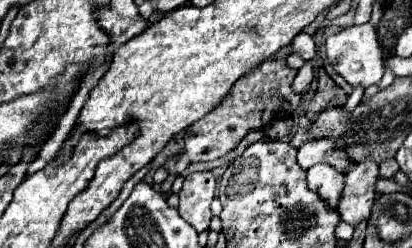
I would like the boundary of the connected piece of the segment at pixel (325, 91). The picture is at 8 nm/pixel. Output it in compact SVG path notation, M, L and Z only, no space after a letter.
M321 68L321 70L319 70L319 88L317 88L315 98L313 98L311 104L309 104L307 114L311 116L311 120L315 120L317 114L323 112L327 106L345 106L345 100L347 100L347 94L345 94L345 92L329 78L329 74Z

